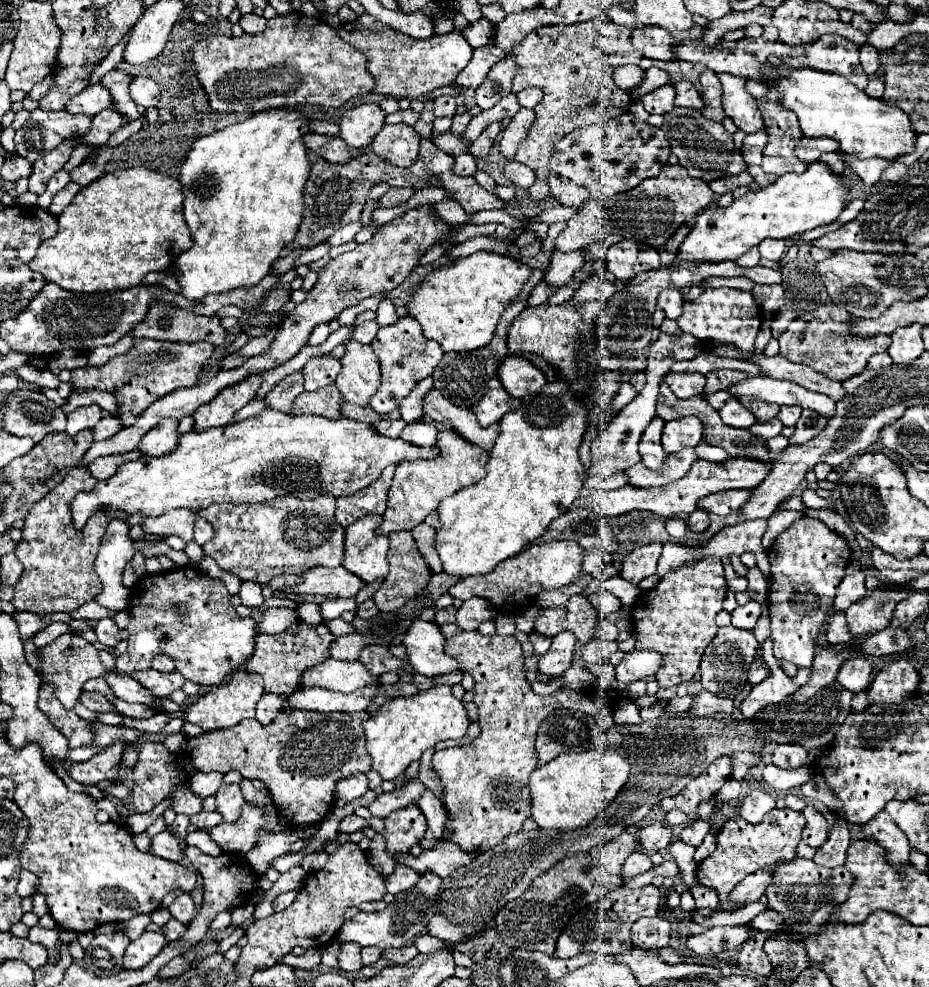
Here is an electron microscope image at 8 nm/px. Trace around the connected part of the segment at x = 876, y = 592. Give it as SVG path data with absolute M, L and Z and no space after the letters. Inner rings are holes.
M886 586L868 590L868 596L860 598L844 612L852 636L860 636L860 632L884 630L894 614L896 604L907 595L902 590L890 590Z

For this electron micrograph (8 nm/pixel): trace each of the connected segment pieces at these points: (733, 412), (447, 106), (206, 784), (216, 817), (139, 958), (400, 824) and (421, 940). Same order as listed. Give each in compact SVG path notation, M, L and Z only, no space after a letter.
M736 398L726 400L724 406L718 410L718 414L720 414L720 418L724 420L724 424L732 424L734 428L750 428L750 426L756 422L756 418L750 416L752 412L748 412L748 410L740 404L740 400L736 400Z
M438 96L438 98L434 98L434 114L452 118L456 114L456 100L452 96Z
M196 772L190 778L190 790L200 798L208 798L208 796L216 794L220 784L222 784L222 774L220 772L210 772L210 774Z
M198 812L198 814L190 816L190 824L200 830L210 830L212 826L216 826L220 822L222 822L220 812Z
M144 932L138 940L132 940L124 954L124 968L136 970L148 964L162 948L166 946L166 938L162 932Z
M416 804L392 812L388 818L384 818L384 824L386 824L384 830L386 850L390 854L408 852L426 834L426 818Z
M420 934L420 936L416 936L416 940L414 940L414 946L418 948L418 952L422 952L422 954L436 954L442 946L444 946L444 942L442 940L438 940L436 936L432 936L432 934Z

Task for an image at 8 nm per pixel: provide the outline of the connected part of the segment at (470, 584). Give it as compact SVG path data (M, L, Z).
M550 540L544 544L532 544L524 552L512 556L512 560L500 562L488 576L462 578L454 586L450 586L448 592L460 600L482 596L488 598L498 610L512 612L516 610L514 602L524 602L524 598L534 598L542 590L552 590L576 582L582 574L582 562L584 548L574 540Z

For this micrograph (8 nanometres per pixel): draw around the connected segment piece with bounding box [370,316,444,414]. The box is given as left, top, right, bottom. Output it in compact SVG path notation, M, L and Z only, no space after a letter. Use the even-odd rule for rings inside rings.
M412 316L398 318L390 326L380 326L380 330L370 346L380 360L380 372L382 372L382 384L376 392L376 396L372 396L372 404L370 404L370 408L376 410L378 414L388 414L388 412L396 410L400 400L406 398L420 380L428 378L444 356L444 350L440 348L440 344L426 338L422 334L420 324Z

